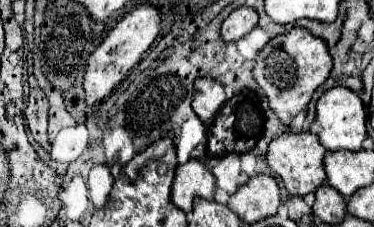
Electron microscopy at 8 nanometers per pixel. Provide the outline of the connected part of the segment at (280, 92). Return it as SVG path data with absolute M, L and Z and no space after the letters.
M294 26L290 32L274 36L256 56L254 60L254 80L262 88L268 98L270 108L278 114L284 126L290 126L292 118L306 110L308 102L312 100L314 90L326 82L332 70L332 56L328 46L322 38L312 36L306 28Z

